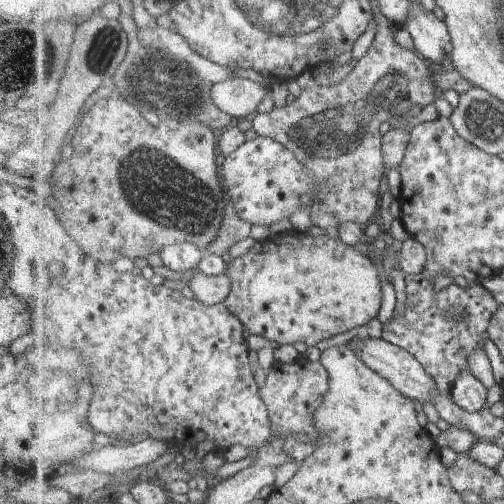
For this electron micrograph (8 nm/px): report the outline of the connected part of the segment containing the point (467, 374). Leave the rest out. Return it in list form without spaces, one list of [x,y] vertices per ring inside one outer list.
[[[470,368],[461,372],[461,378],[451,388],[452,398],[455,403],[467,413],[479,412],[488,405],[490,401],[490,389],[475,378]]]

